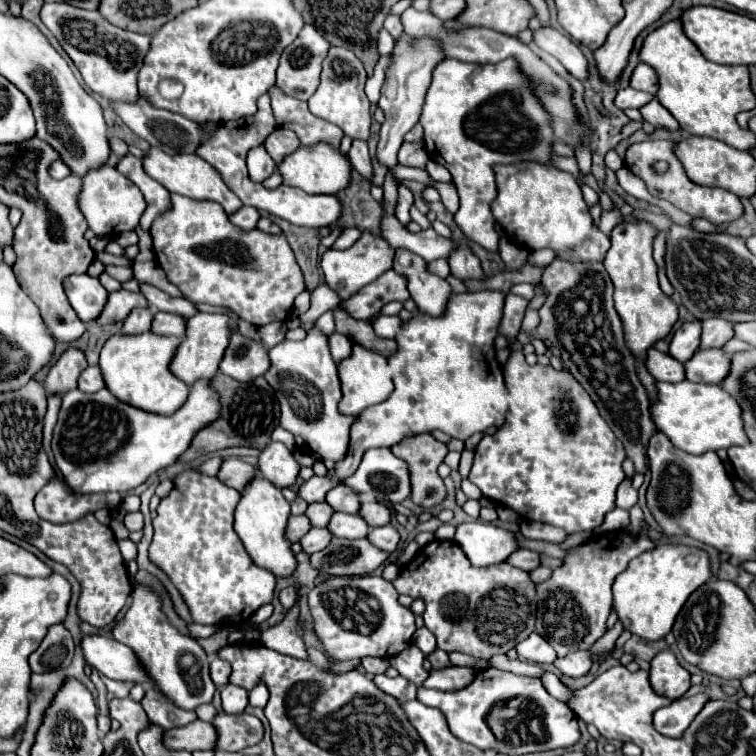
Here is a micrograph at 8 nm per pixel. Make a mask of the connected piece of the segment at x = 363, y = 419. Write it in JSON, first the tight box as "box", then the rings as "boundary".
{"box":[299,290,509,504],"boundary":[[[499,290],[463,292],[449,298],[447,310],[441,316],[417,312],[415,318],[403,322],[395,336],[397,351],[387,356],[395,384],[393,394],[385,402],[369,406],[357,416],[351,426],[345,458],[341,458],[327,476],[309,478],[301,486],[299,496],[309,504],[323,502],[333,486],[357,470],[369,448],[391,448],[405,438],[433,430],[441,430],[457,440],[467,440],[475,432],[503,426],[509,410],[503,368],[485,352],[495,350],[495,336],[499,334],[497,330],[503,318],[503,302],[505,294]]]}

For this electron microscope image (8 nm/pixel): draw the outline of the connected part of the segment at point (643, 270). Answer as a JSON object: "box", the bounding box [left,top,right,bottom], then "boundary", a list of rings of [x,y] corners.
{"box":[605,222,677,402],"boundary":[[[623,222],[611,232],[611,248],[605,256],[605,270],[609,272],[613,286],[615,286],[615,310],[621,318],[623,332],[625,332],[625,344],[629,346],[629,352],[635,356],[637,376],[641,378],[641,384],[645,386],[649,394],[649,402],[657,402],[657,390],[655,390],[655,378],[645,370],[645,354],[655,342],[663,340],[677,322],[677,304],[663,294],[657,282],[657,264],[653,260],[653,238],[657,234],[657,228],[647,222]]]}

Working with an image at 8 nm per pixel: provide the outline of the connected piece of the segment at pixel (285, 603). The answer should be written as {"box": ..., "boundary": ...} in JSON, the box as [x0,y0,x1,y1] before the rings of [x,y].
{"box":[279,586,297,610],"boundary":[[[293,586],[283,588],[283,590],[279,592],[279,602],[281,602],[281,606],[283,606],[285,610],[289,610],[289,608],[293,606],[295,598],[297,598],[297,594],[295,594],[295,588],[293,588]]]}

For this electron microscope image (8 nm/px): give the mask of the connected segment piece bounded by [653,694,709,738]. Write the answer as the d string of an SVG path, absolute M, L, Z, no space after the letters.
M697 694L691 698L673 700L669 706L659 708L653 716L655 730L669 738L681 738L707 700L709 698L705 694Z

